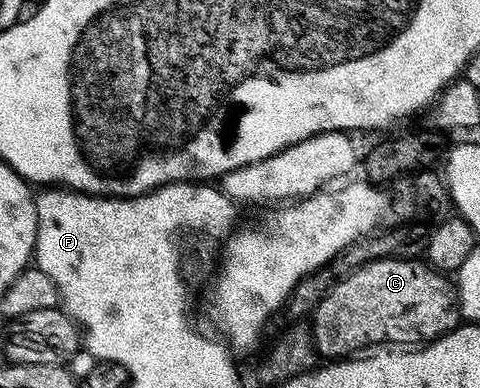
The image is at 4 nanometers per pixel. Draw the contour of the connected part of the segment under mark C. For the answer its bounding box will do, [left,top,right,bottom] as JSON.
[312,257,460,360]

